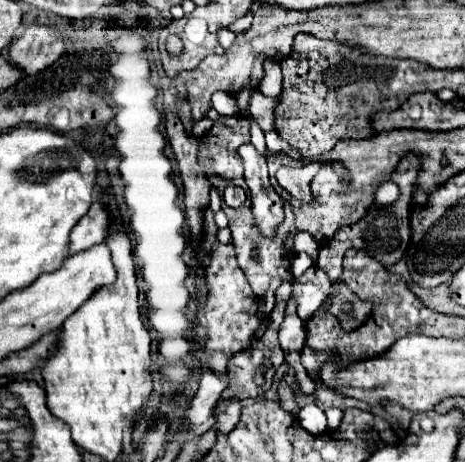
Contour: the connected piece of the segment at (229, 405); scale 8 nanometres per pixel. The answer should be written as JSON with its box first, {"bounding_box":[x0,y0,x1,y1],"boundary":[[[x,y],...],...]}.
{"bounding_box":[212,399,242,433],"boundary":[[[224,399],[224,401],[218,403],[216,411],[218,411],[216,413],[216,425],[212,427],[212,431],[224,431],[224,433],[228,433],[240,421],[242,401],[240,399]]]}

